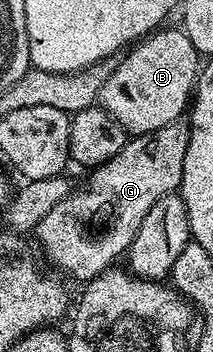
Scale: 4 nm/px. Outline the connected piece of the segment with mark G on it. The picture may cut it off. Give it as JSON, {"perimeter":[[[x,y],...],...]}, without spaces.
{"perimeter":[[[180,119],[165,127],[157,127],[157,131],[152,133],[132,136],[121,147],[121,151],[113,155],[113,159],[103,165],[94,166],[90,170],[91,186],[88,189],[76,188],[65,199],[61,199],[61,203],[57,203],[57,207],[53,207],[53,211],[49,211],[49,215],[45,215],[45,219],[41,219],[39,226],[34,229],[34,236],[39,236],[38,248],[45,254],[46,260],[51,260],[56,265],[56,270],[64,269],[80,283],[100,277],[106,269],[112,268],[118,262],[115,260],[128,252],[153,205],[163,196],[174,194],[182,186],[185,151],[189,151],[190,134],[190,124]]]}

